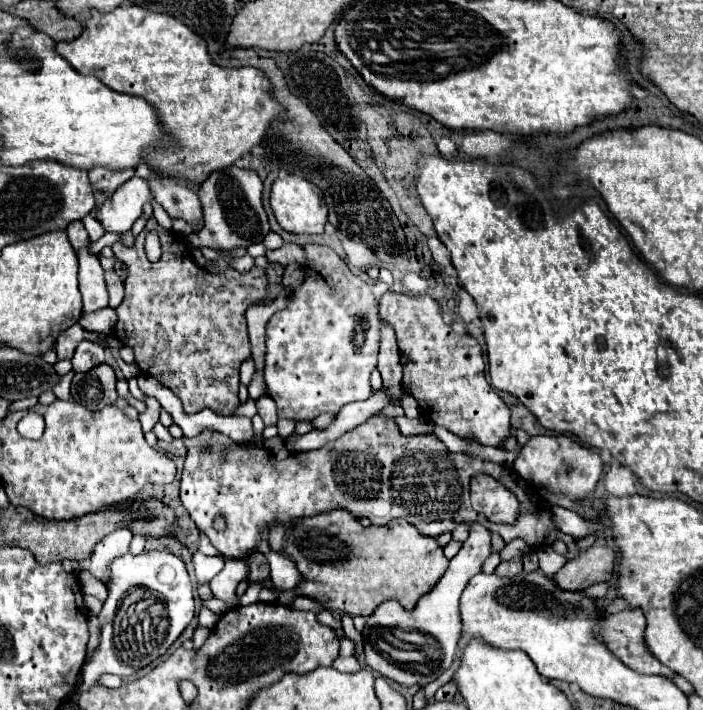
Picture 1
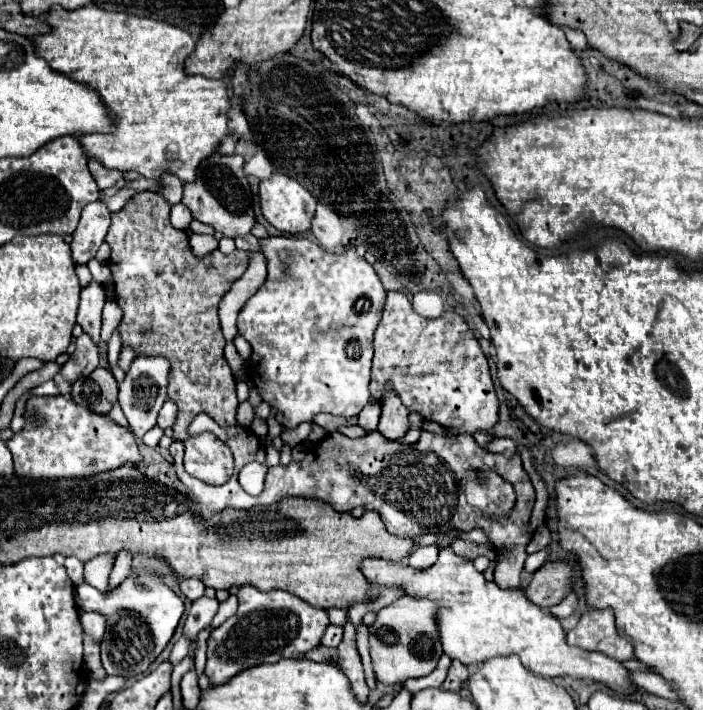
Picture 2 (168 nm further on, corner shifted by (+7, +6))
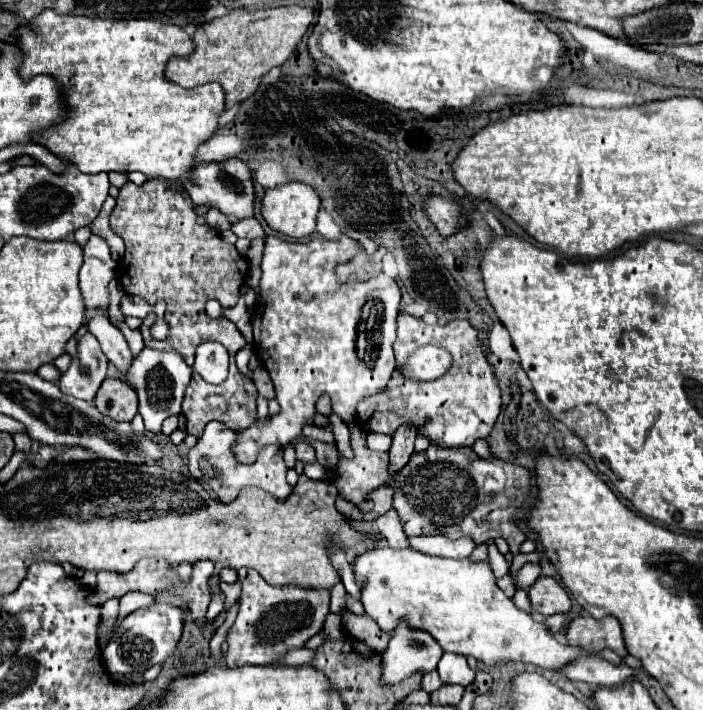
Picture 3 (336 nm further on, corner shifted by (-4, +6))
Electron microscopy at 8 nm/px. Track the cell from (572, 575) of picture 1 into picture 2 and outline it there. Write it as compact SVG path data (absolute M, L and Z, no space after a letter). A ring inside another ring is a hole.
M568 560L546 562L540 570L534 572L534 578L526 588L526 596L538 606L550 608L572 590L572 576L574 566Z

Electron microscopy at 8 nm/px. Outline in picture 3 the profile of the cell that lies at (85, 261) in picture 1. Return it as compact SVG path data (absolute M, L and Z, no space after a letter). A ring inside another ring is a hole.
M97 312L91 322L87 322L87 328L95 338L99 338L99 344L101 344L105 356L109 358L109 362L123 374L121 380L131 386L131 382L127 378L127 370L131 368L133 354L129 350L127 340L123 338L123 334L101 312Z

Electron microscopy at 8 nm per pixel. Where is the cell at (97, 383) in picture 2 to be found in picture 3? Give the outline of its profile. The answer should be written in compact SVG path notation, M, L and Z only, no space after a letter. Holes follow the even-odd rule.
M107 378L95 396L95 406L117 422L129 422L137 414L137 394L123 380Z

